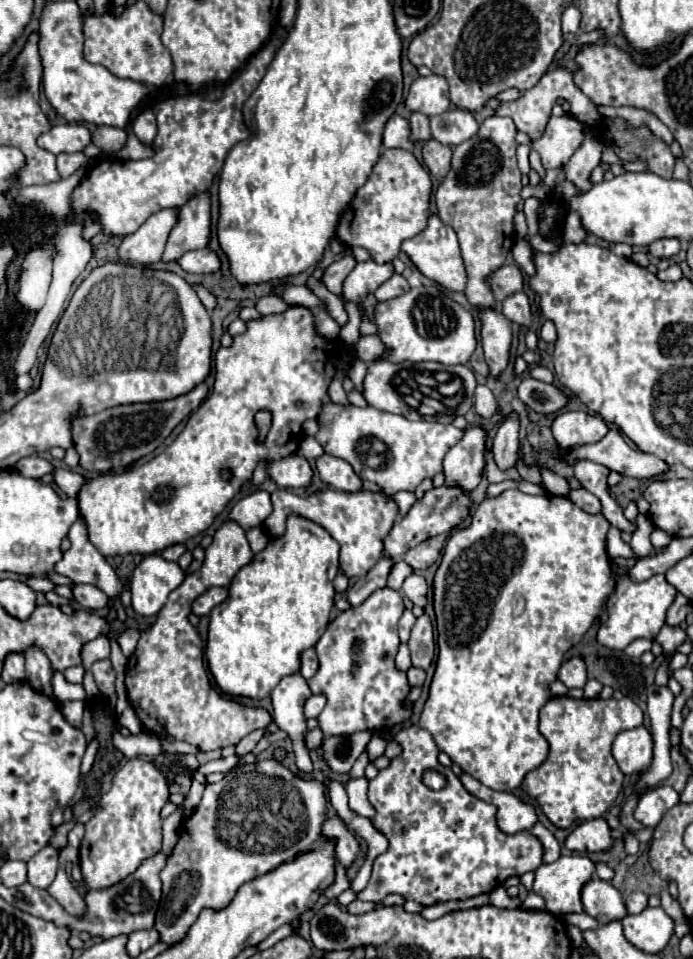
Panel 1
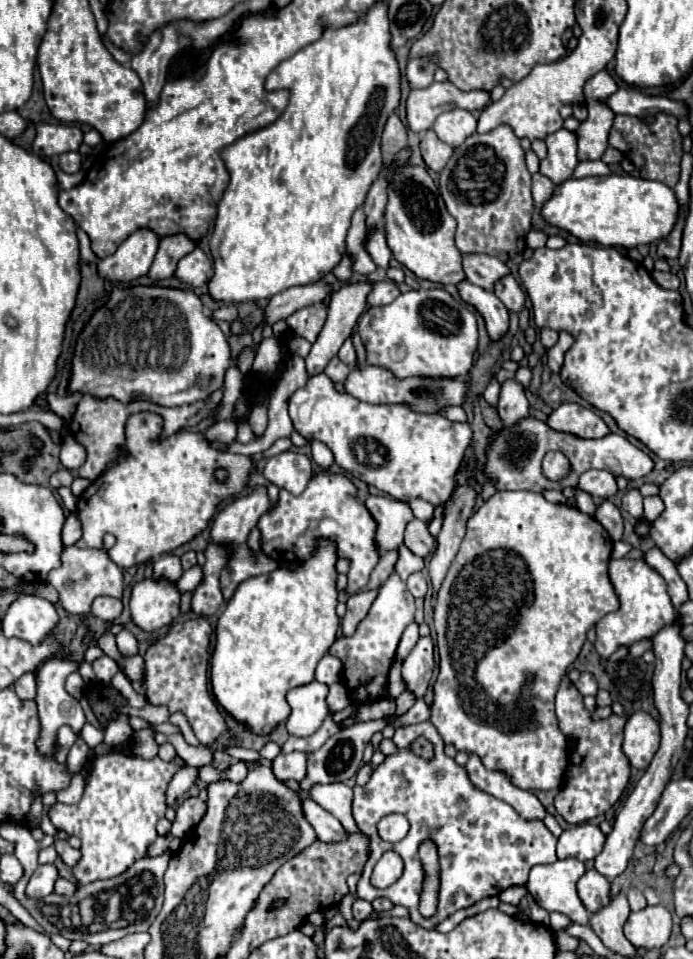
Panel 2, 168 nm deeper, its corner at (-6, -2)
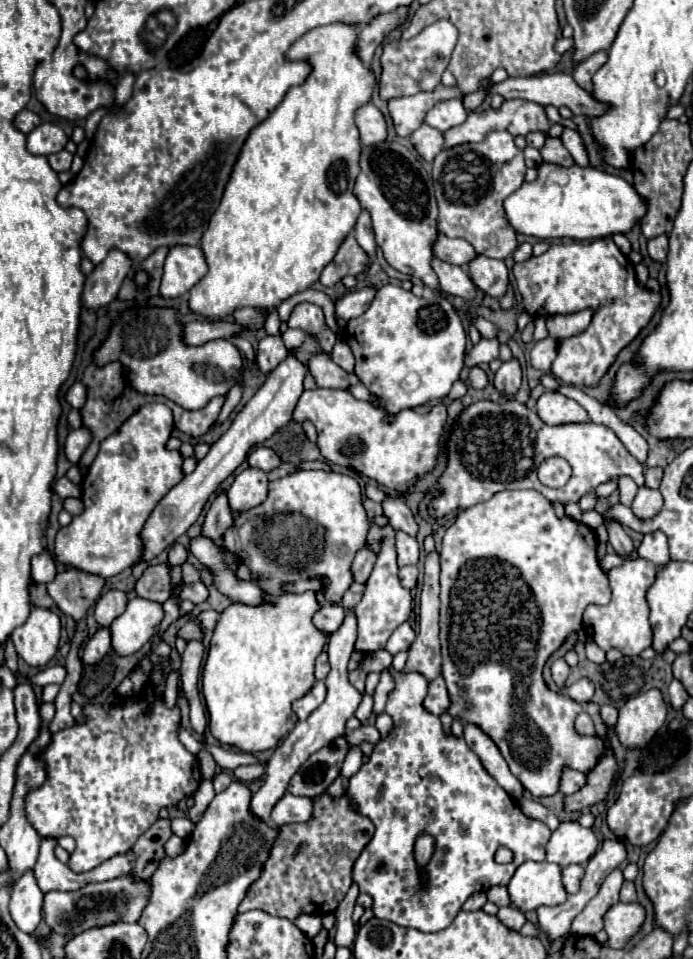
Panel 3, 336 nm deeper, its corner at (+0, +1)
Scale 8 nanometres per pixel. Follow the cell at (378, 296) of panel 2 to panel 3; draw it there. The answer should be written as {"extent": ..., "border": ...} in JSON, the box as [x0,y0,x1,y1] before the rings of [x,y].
{"extent":[334,286,376,320],"border":[[[364,286],[364,288],[352,290],[350,294],[342,296],[340,300],[336,300],[336,304],[334,304],[336,316],[340,316],[344,320],[352,320],[352,318],[364,314],[368,304],[372,304],[374,296],[376,296],[376,288],[374,286]]]}

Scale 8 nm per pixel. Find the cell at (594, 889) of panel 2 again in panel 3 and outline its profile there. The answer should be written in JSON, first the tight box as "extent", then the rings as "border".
{"extent":[562,864,584,894],"border":[[[570,864],[562,870],[562,880],[564,880],[564,888],[566,888],[568,894],[580,890],[582,878],[584,878],[584,868],[580,864]]]}

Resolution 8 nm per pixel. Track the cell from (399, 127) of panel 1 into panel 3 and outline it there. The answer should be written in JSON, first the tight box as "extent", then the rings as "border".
{"extent":[356,104,388,146],"border":[[[366,104],[356,112],[356,126],[360,130],[360,138],[364,146],[380,144],[388,138],[386,118],[374,104]]]}

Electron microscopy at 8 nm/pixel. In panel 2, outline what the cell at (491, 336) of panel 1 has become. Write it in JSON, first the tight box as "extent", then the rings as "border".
{"extent":[456,279,508,339],"border":[[[466,279],[460,281],[456,287],[458,287],[462,301],[466,301],[476,311],[480,311],[480,315],[486,321],[488,335],[492,339],[498,339],[508,331],[508,309],[492,291],[486,291]]]}

